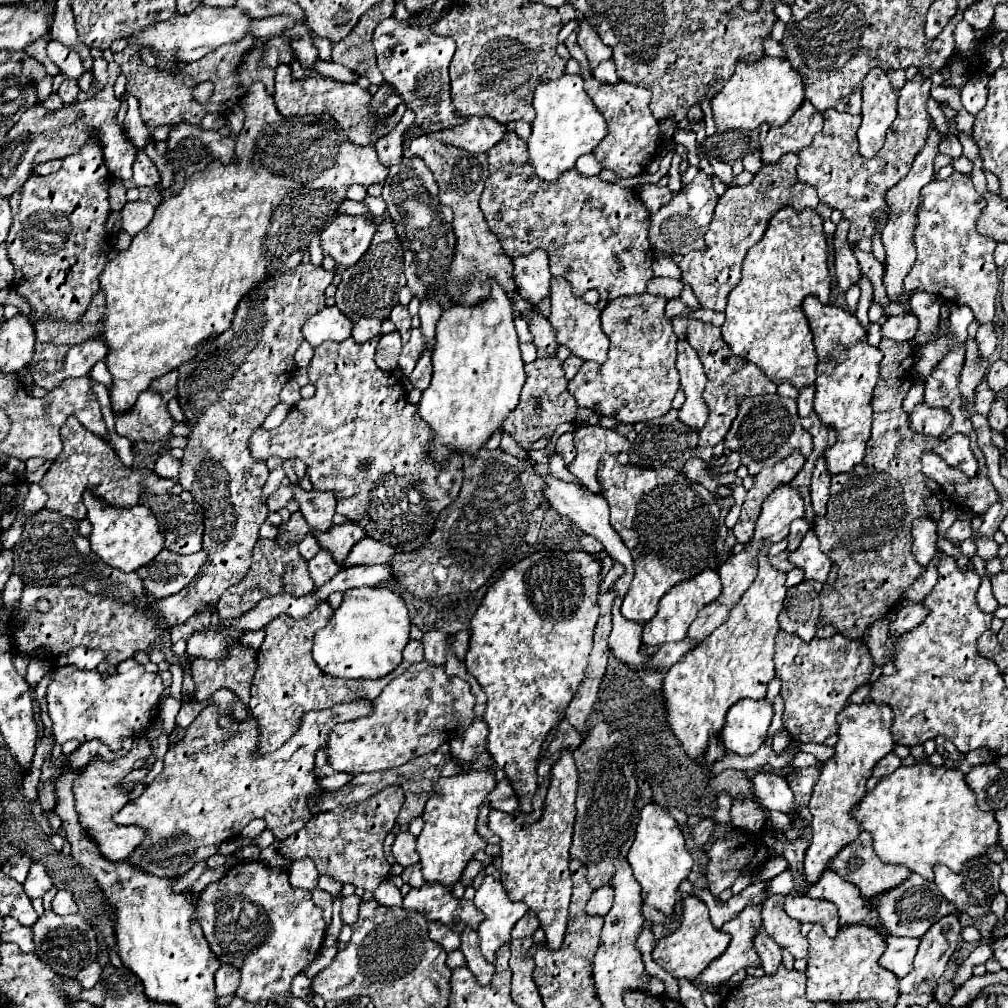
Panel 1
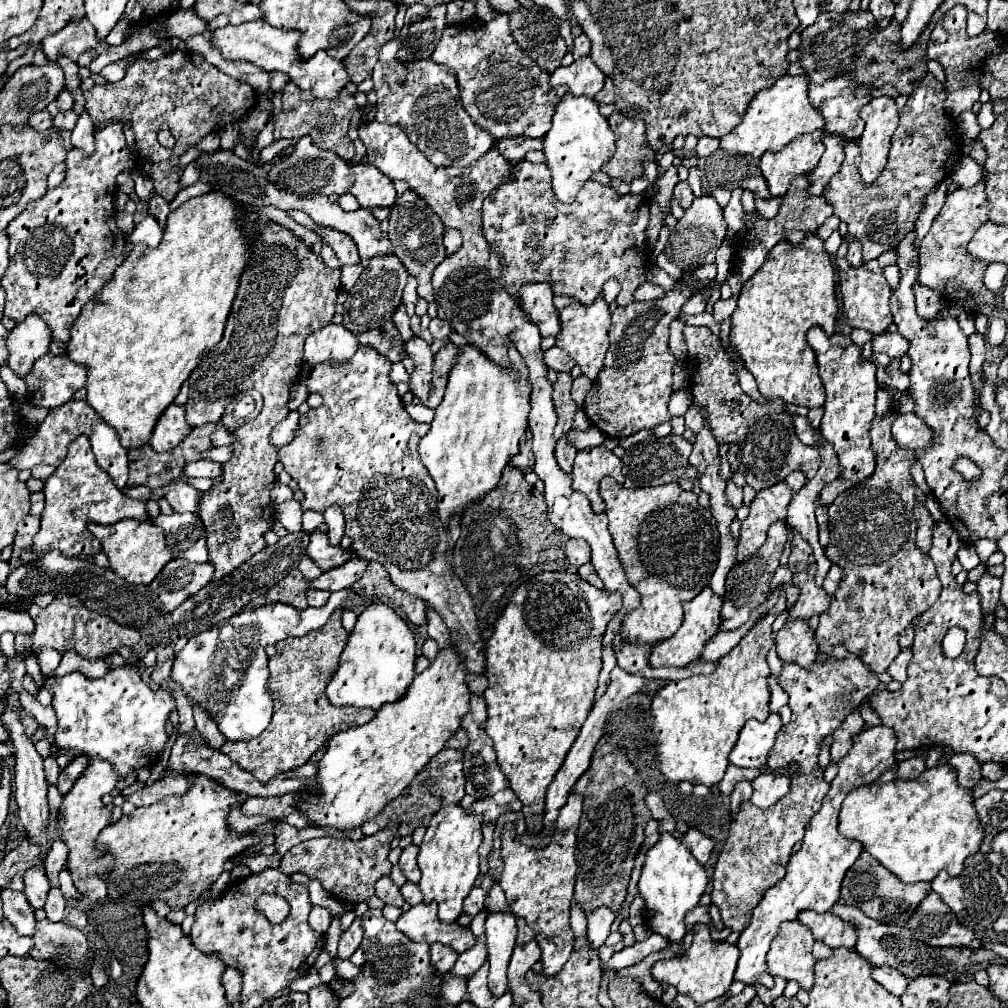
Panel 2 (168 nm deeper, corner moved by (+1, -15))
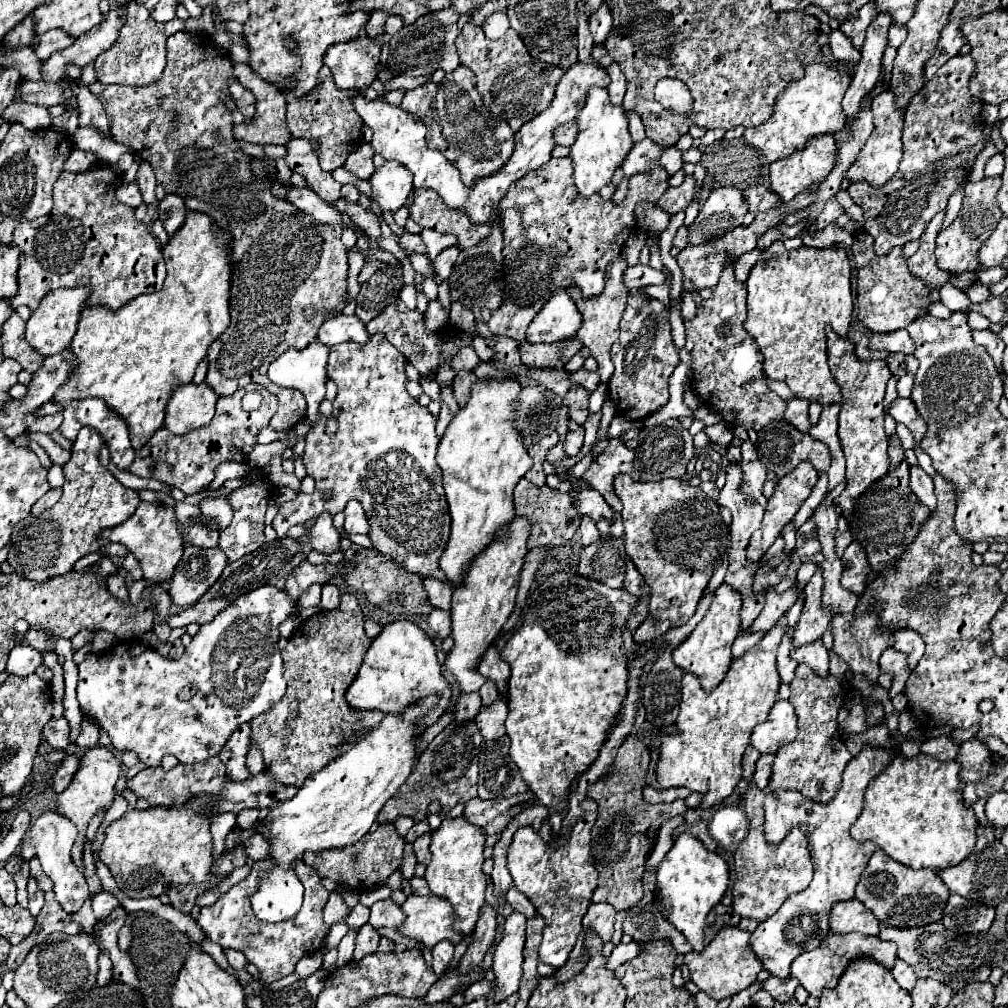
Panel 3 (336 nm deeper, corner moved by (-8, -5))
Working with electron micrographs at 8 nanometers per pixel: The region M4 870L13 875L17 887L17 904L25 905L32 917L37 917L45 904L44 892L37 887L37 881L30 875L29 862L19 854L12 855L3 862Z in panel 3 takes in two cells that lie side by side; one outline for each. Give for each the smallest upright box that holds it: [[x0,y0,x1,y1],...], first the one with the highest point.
[[3,854,30,905],[25,876,45,918]]

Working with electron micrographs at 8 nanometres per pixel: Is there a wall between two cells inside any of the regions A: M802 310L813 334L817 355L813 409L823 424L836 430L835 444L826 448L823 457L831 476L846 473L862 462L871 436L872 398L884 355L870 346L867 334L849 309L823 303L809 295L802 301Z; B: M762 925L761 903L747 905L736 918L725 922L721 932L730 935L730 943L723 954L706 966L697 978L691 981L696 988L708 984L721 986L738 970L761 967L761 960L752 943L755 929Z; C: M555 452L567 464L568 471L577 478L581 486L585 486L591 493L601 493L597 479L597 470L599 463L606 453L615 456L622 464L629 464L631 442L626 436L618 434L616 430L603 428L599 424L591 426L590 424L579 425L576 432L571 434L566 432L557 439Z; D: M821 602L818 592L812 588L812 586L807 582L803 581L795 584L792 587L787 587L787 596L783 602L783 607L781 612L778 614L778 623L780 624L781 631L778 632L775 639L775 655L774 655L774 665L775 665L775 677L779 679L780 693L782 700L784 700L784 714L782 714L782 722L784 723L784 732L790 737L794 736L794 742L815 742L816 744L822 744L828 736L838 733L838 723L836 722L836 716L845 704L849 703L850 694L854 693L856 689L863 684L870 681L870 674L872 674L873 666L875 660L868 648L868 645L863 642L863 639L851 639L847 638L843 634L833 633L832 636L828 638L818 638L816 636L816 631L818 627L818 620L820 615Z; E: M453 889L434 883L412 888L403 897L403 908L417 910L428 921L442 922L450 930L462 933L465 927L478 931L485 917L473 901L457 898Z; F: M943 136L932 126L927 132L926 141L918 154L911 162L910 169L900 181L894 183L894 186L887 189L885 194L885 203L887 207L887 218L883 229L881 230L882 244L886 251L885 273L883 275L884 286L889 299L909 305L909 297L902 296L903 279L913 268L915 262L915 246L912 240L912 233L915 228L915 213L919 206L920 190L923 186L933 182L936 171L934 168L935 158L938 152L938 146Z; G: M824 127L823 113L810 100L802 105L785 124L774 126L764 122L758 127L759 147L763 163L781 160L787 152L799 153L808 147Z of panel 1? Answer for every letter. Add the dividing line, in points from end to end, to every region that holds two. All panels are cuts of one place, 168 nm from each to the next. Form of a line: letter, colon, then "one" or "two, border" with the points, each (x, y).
A: one
B: one
C: two, border (574, 434), (573, 444), (576, 454), (567, 465)
D: two, border (781, 631), (794, 633), (803, 641), (808, 641), (815, 635)
E: one
F: one
G: one

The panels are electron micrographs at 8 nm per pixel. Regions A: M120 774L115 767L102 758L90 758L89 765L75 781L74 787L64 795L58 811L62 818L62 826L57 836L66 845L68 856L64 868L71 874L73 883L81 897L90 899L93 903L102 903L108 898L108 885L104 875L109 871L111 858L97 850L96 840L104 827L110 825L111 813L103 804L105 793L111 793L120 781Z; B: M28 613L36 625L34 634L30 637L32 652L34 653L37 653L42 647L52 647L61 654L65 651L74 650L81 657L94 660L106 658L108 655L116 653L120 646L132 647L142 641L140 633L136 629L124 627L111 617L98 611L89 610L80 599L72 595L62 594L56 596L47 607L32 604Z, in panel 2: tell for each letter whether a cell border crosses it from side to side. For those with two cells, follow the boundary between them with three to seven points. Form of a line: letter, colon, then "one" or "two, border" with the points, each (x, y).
A: one
B: one

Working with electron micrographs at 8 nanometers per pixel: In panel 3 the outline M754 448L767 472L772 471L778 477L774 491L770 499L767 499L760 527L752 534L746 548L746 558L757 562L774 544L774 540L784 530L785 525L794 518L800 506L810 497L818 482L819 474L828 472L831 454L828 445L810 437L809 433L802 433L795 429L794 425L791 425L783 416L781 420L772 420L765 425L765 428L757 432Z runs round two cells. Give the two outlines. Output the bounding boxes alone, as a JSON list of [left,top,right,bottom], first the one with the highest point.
[[754,416,831,479],[746,461,819,562]]

